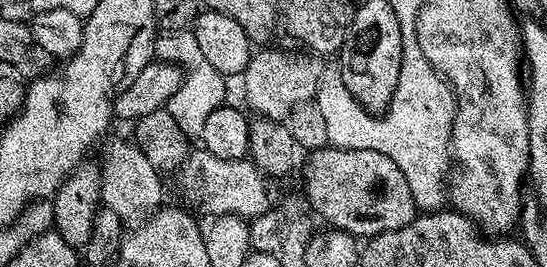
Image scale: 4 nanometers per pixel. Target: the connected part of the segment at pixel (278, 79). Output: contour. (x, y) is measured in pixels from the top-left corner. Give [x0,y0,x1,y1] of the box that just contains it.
[242,50,326,121]

